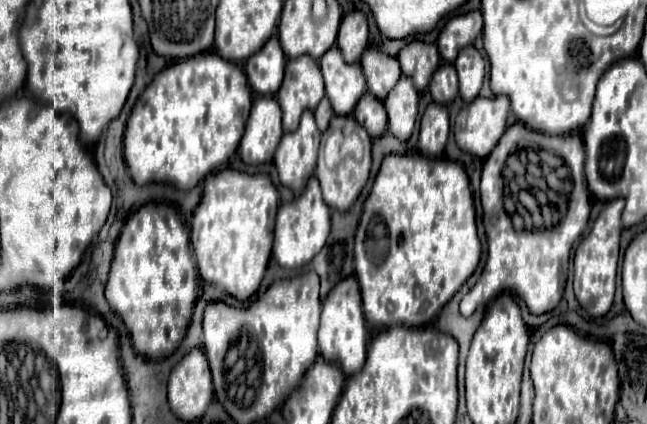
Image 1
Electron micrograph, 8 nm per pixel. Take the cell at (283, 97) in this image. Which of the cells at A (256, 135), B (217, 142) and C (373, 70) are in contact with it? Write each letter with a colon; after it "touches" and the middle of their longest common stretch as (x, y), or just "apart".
A: touches (281, 112)
B: apart
C: apart

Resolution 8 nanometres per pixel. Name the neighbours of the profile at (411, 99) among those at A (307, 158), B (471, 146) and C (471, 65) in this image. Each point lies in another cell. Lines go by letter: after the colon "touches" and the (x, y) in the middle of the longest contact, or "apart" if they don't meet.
A: apart
B: apart
C: apart

